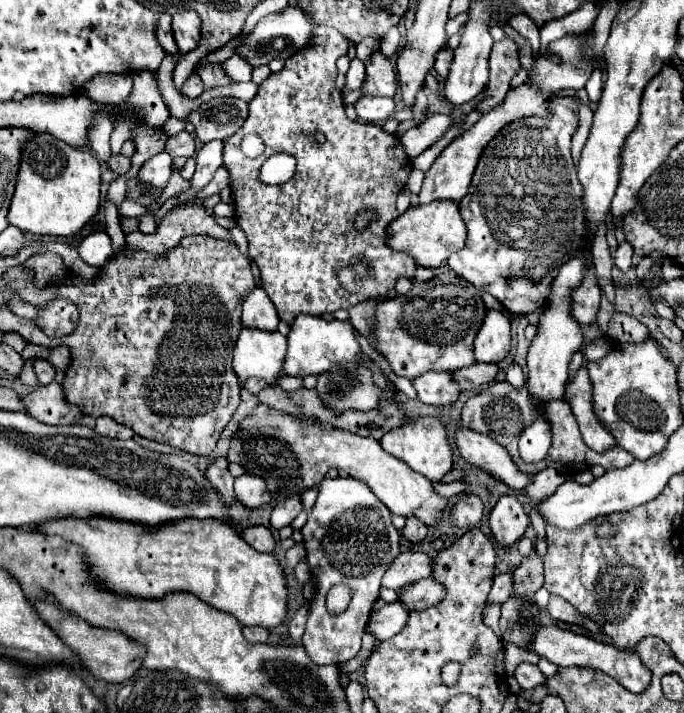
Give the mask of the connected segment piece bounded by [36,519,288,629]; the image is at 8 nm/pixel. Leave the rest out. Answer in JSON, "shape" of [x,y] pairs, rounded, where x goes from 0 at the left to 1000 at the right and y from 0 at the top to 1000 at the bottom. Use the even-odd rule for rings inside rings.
{"shape":[[[88,728],[79,734],[67,734],[53,745],[88,750],[105,762],[120,764],[126,776],[126,787],[132,801],[152,815],[152,820],[173,835],[193,835],[193,837],[222,837],[231,840],[243,832],[254,829],[275,829],[289,835],[298,846],[319,857],[330,857],[348,868],[351,877],[380,877],[386,882],[401,882],[415,874],[421,860],[421,818],[415,809],[415,798],[404,778],[380,776],[368,770],[336,736],[269,728],[269,734],[249,734],[234,742],[213,742],[196,734],[173,734],[158,728]]]}

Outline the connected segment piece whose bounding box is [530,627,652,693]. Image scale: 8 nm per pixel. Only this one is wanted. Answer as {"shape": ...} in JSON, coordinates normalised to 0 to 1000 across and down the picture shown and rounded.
{"shape":[[[787,879],[787,891],[781,893],[775,913],[781,913],[789,921],[798,921],[801,927],[807,927],[816,935],[860,935],[860,938],[880,941],[880,944],[892,947],[895,952],[901,952],[909,964],[915,964],[924,972],[939,972],[949,962],[953,951],[952,941],[936,927],[930,913],[904,910],[898,905],[883,905],[863,893],[854,893],[854,891],[845,891],[836,885],[825,885],[816,879]]]}

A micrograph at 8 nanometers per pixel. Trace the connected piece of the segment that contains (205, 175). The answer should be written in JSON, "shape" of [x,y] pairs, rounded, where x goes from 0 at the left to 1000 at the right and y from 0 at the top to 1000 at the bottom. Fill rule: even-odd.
{"shape":[[[307,198],[295,203],[295,209],[287,215],[289,231],[281,248],[281,262],[263,276],[257,276],[257,285],[272,285],[272,279],[278,279],[284,268],[289,268],[289,262],[301,262],[307,257],[307,251],[313,248],[313,240],[325,231],[325,209],[327,209],[327,198]]]}

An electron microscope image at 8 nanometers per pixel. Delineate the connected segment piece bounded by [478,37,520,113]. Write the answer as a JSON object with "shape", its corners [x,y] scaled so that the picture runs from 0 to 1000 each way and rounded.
{"shape":[[[744,52],[725,58],[715,79],[713,119],[699,144],[699,153],[705,158],[734,144],[734,139],[740,136],[740,125],[759,97],[759,70],[754,60]]]}

